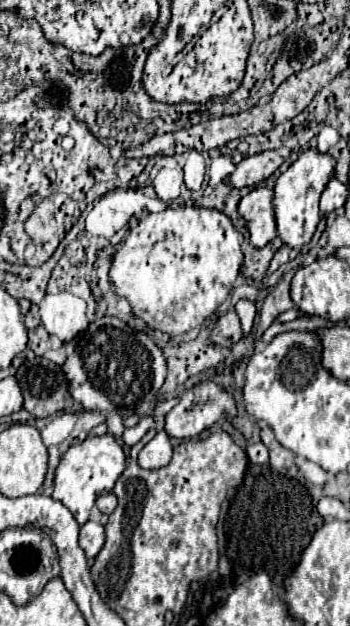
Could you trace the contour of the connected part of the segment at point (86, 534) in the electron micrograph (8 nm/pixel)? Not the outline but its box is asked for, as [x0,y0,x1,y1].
[80,522,104,558]

